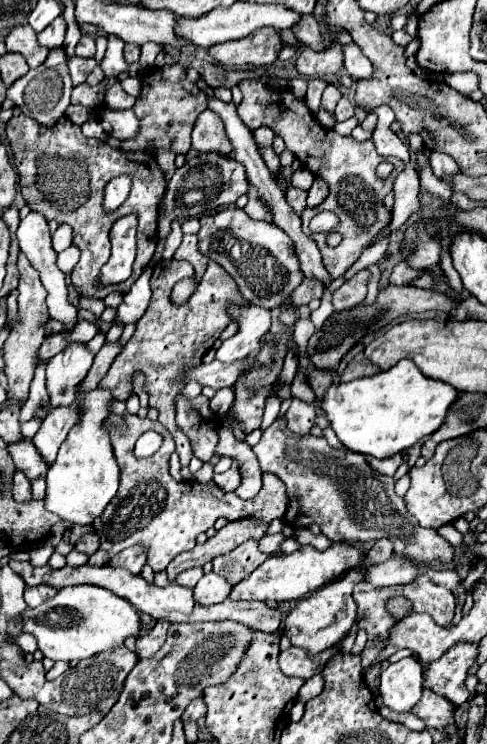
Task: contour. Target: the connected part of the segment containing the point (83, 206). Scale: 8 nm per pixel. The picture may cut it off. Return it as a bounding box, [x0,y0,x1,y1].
[6,106,166,298]

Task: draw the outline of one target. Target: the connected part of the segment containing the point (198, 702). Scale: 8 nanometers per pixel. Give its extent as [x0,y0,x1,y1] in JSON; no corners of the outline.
[182,698,206,722]

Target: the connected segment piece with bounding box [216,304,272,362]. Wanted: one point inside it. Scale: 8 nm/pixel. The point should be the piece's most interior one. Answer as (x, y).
(253, 322)

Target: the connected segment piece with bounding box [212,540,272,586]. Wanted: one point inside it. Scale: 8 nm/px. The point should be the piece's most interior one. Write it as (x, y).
(236, 565)

